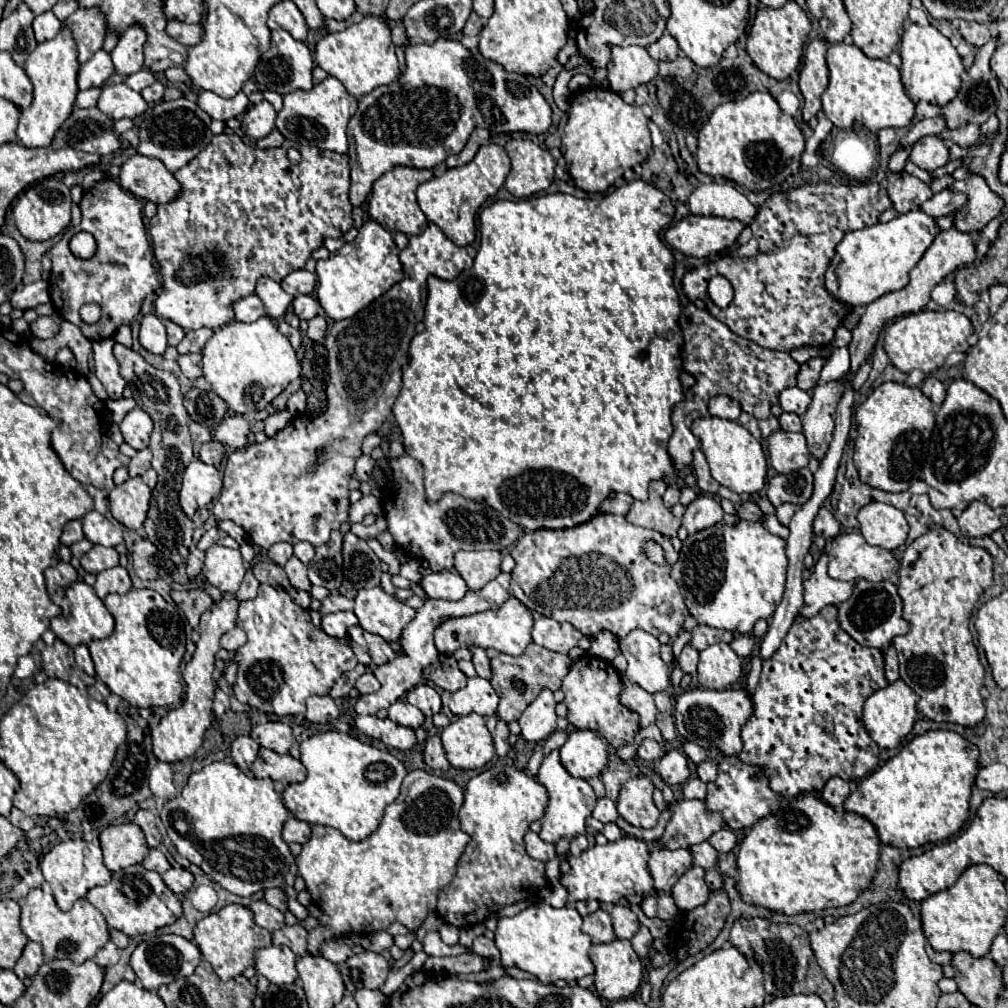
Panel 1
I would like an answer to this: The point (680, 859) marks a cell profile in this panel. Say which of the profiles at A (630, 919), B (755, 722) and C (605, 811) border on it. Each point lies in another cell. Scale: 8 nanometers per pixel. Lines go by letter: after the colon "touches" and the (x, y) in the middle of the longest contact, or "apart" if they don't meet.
A: apart
B: apart
C: apart

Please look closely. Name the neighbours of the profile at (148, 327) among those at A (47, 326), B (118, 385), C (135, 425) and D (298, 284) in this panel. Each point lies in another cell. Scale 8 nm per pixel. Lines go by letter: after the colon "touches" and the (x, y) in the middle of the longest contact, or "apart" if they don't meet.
A: apart
B: apart
C: apart
D: apart

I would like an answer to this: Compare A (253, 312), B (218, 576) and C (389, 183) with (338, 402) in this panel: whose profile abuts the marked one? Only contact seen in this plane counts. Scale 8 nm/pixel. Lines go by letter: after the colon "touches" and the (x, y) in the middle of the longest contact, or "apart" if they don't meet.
A: apart
B: apart
C: touches (420, 233)

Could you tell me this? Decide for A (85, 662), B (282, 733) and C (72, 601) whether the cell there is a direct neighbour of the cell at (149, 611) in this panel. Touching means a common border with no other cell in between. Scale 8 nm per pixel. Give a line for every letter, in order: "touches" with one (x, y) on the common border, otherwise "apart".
A: touches (92, 661)
B: apart
C: touches (113, 621)

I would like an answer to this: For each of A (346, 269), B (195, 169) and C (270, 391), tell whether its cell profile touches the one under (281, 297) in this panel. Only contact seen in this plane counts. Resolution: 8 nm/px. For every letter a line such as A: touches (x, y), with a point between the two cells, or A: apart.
A: apart
B: touches (264, 276)
C: touches (271, 318)

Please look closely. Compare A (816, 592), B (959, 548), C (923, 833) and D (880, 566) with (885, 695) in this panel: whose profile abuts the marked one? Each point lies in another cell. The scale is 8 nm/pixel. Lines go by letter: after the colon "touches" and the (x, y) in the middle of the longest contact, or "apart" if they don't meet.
A: apart
B: touches (914, 692)
C: touches (902, 743)
D: apart

